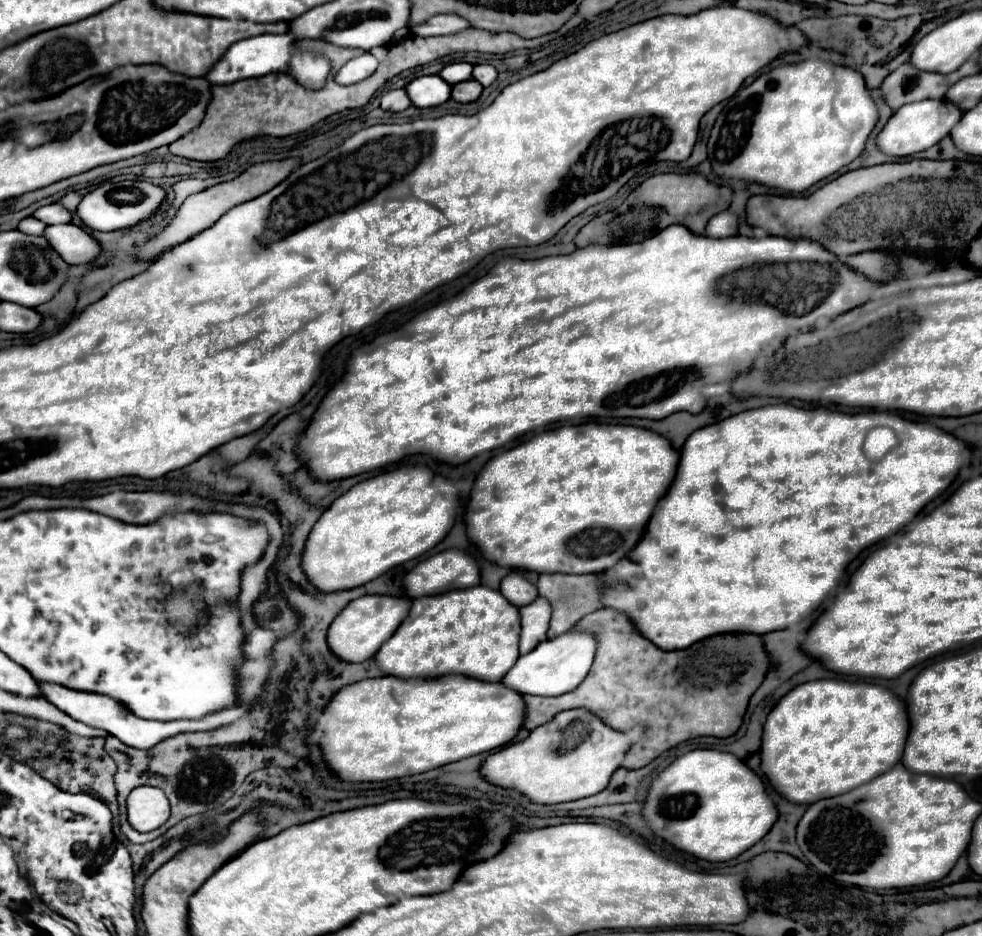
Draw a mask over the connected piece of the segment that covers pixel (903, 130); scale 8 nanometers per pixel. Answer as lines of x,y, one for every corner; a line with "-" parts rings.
921,100
921,102
907,104
903,108
899,108
889,118
889,122
883,126
883,130
877,134
877,148
883,154
895,156
895,158
923,152
923,150
935,146
937,142
941,142
945,136
949,136
951,128
959,122
961,116
963,116
963,112
947,100

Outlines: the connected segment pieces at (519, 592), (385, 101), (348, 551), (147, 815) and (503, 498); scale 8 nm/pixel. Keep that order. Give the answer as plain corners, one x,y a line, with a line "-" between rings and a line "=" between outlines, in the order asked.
509,574
507,578
503,578
501,582
501,588
499,592
511,602
515,604
517,608
525,606
525,604
531,604
539,594
537,594
537,588
533,584
529,584
521,574
=
391,90
391,92
385,92
381,98
381,108
389,112
403,112
409,106
411,106
411,100
405,90
=
401,466
391,472
355,484
349,492
335,498
335,502
321,514
313,530
307,536
305,550
301,556
301,568
307,572
307,580
319,588
319,592
341,592
343,588
363,586
395,566
415,560
435,548
455,522
459,498
455,486
435,476
427,466
=
137,786
127,796
127,820
137,832
151,832
167,822
171,810
163,790
=
587,422
587,424
579,424
579,426
561,426
555,430
541,432
537,436
533,436
531,440
523,442
521,446
493,456
481,468
481,472
477,474
475,484
469,492
469,502
465,508
463,522
465,522
467,538
473,542
473,546
479,550
479,554
483,558
487,558
489,562
495,562
497,566
507,566
513,570
533,570
539,574
545,574
545,572
561,572
561,574
597,574
597,572
603,572
603,570
611,568
617,560
621,560
641,540
645,526
651,518
653,506
667,492
667,488
675,476
677,462
679,462
679,454
671,448
669,440
665,440
663,436
659,436
655,432
635,428
635,426
613,426
613,424

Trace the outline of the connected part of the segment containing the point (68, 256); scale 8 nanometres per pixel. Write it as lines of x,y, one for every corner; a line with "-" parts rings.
75,224
47,226
43,238
51,244
51,248
55,248
55,252
59,252
59,256
63,256
67,264
87,264
101,254
97,240

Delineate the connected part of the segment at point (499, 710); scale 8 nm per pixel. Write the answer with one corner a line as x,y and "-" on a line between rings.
381,676
335,692
307,742
319,746
323,762
341,780
383,782
495,750
515,738
521,722
521,694
503,688
501,682
479,682
467,676
437,680

